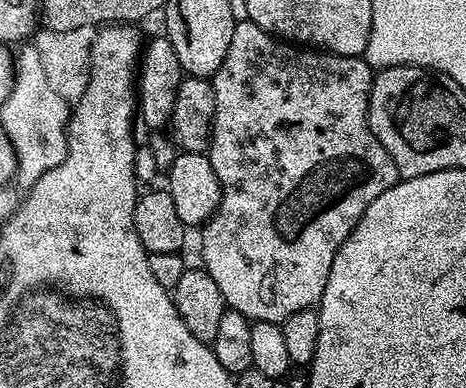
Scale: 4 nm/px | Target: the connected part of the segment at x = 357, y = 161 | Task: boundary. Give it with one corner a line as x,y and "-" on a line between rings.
235,22
232,29
232,45
228,45
228,57
220,65
220,69
212,76
216,93
216,113
214,128
210,134
208,154
210,164
222,186
222,200
213,217
201,228
202,260
201,266
216,281
216,286
224,297
227,308
238,311
255,323
268,321
281,325
292,313
300,313
317,308
322,300
324,285
328,285
328,273
332,269
332,261
336,261
336,253
340,245
352,233
352,229
360,221
364,209
380,197
388,189
400,182
400,176
392,157
388,157
388,149
380,145
380,141
372,133
368,109
370,108
370,90
375,72
365,58
360,55
331,55
319,53
314,49
303,49
289,41
275,37
271,32
260,29
260,25

